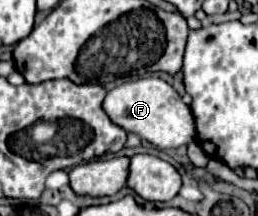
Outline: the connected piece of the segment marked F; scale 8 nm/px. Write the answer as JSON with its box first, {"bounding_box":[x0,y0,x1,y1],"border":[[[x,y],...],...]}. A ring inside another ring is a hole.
{"bounding_box":[103,75,195,149],"border":[[[156,75],[147,78],[127,78],[115,86],[103,101],[103,111],[109,119],[129,133],[139,135],[143,141],[153,143],[159,149],[175,149],[195,141],[195,119],[191,109],[181,101],[177,91]]]}

